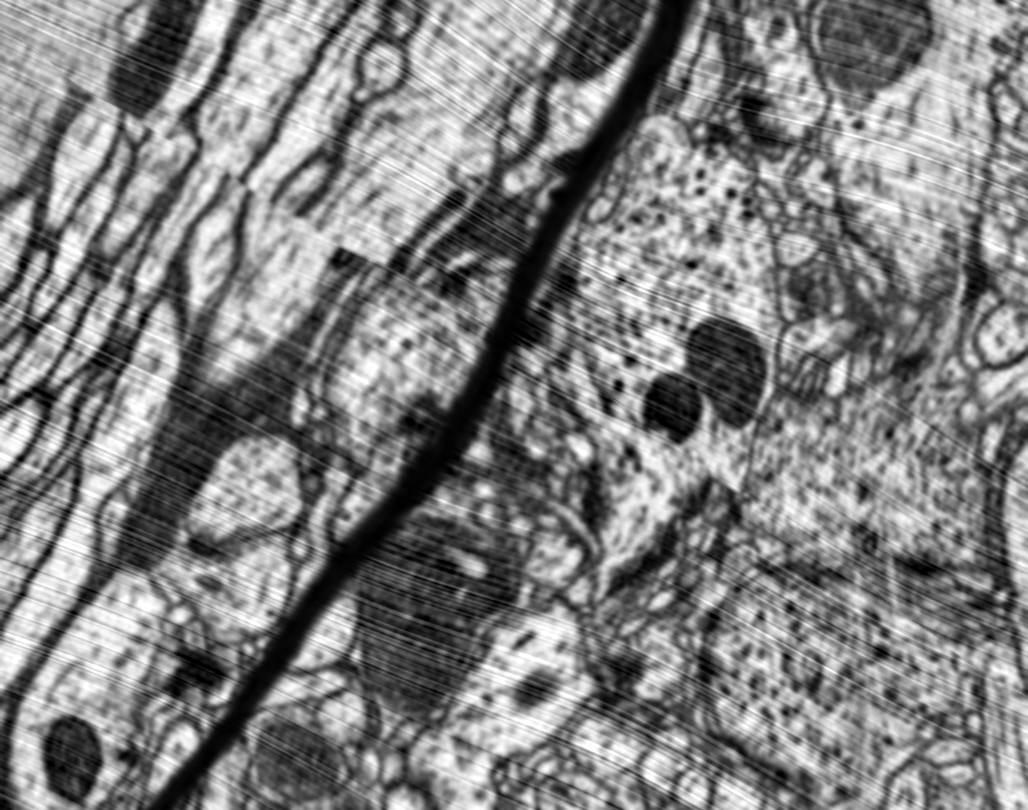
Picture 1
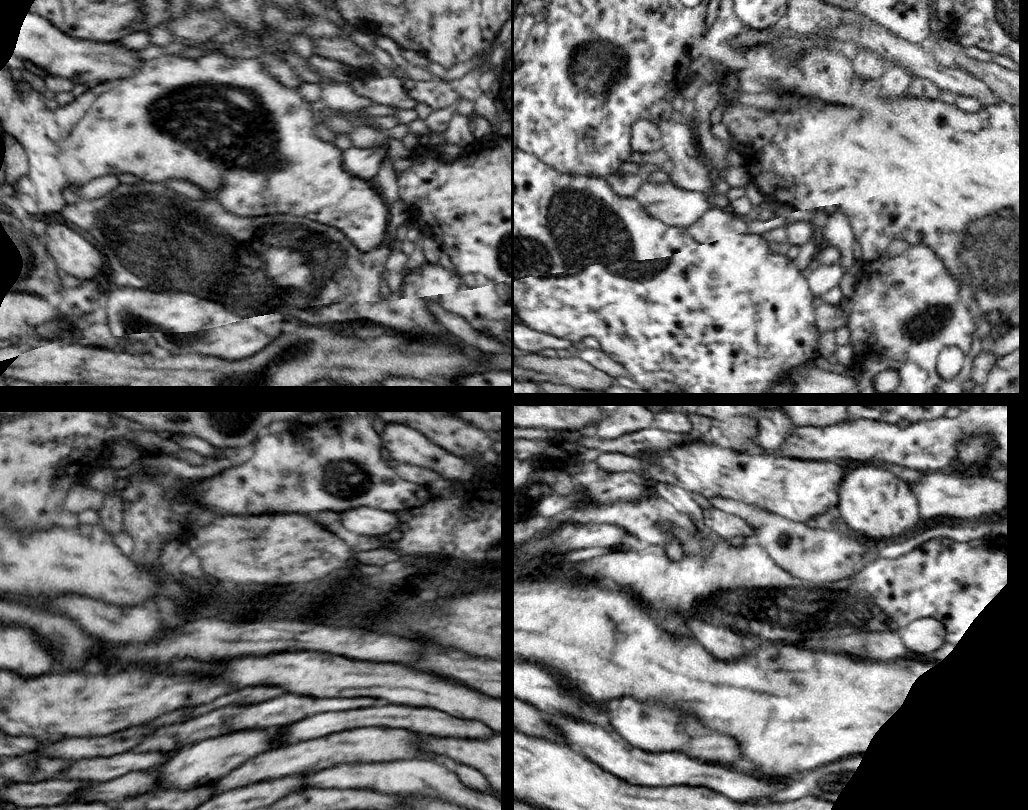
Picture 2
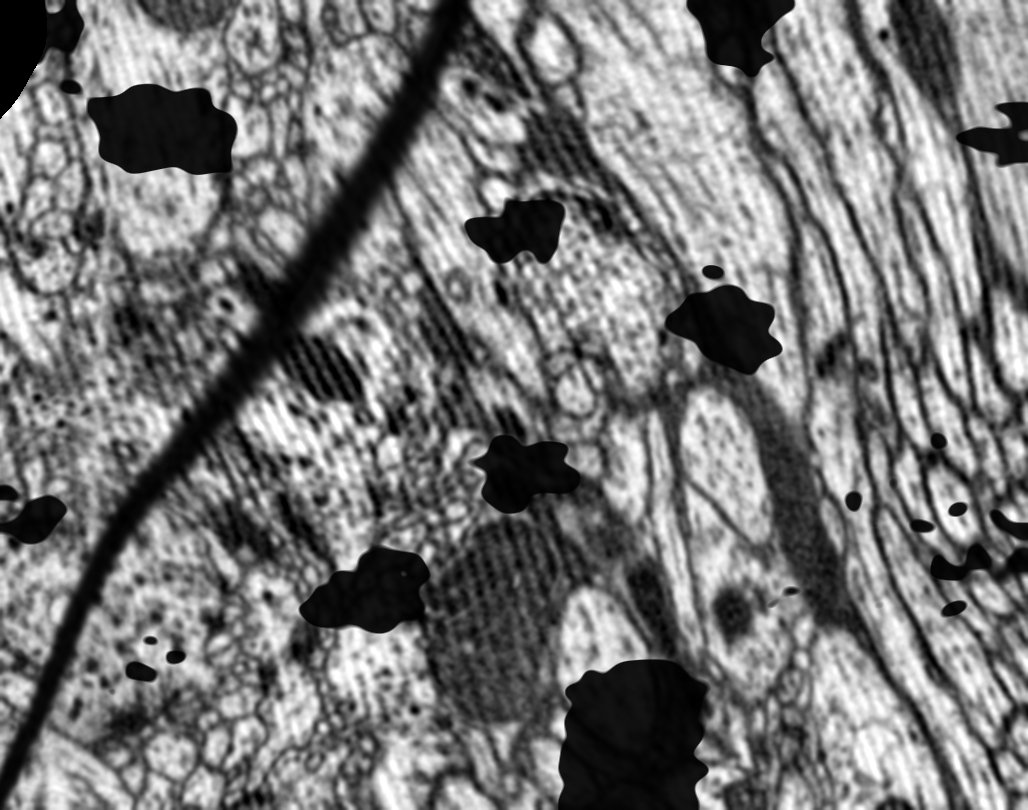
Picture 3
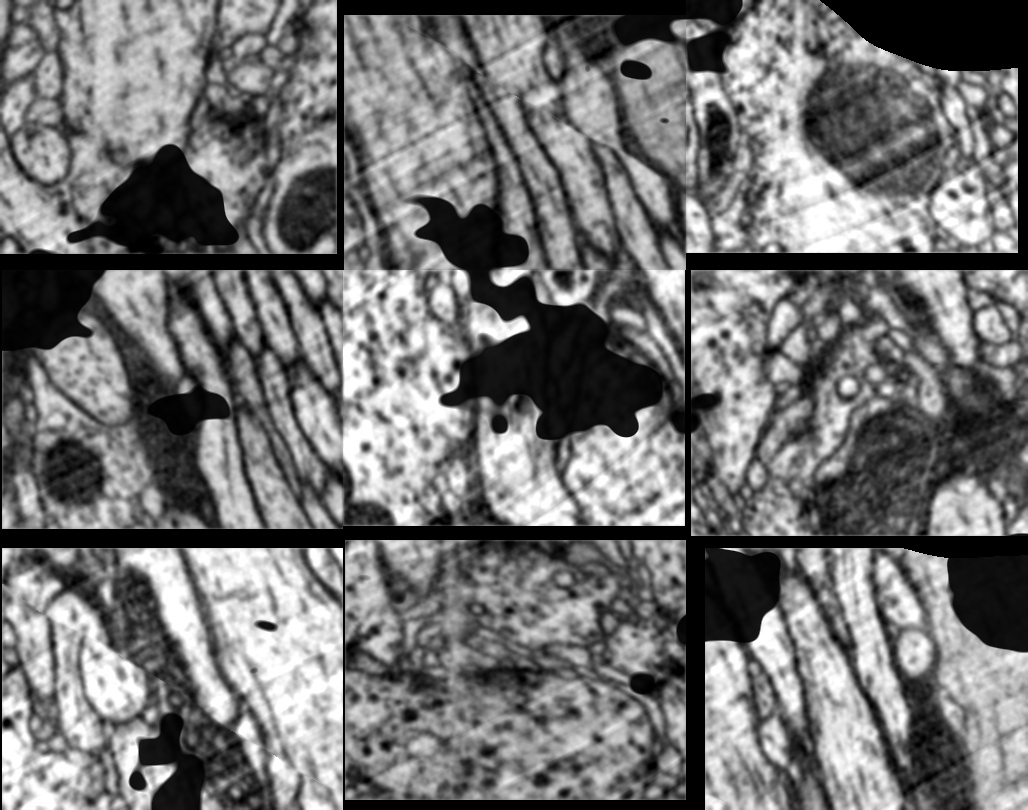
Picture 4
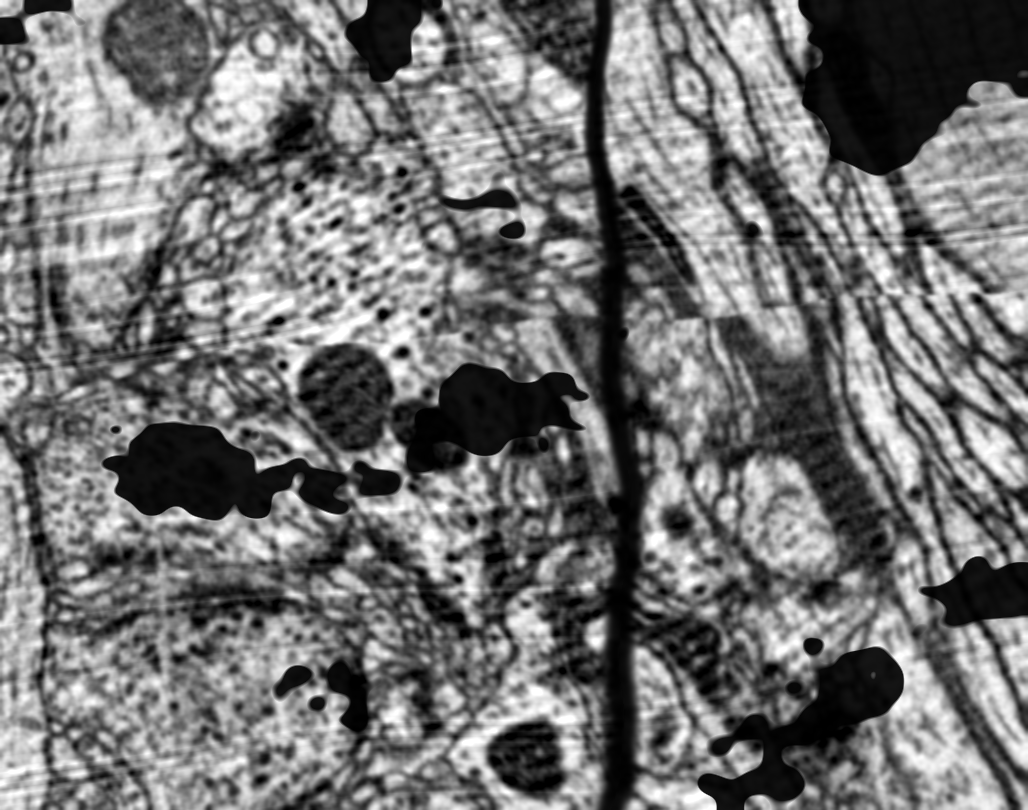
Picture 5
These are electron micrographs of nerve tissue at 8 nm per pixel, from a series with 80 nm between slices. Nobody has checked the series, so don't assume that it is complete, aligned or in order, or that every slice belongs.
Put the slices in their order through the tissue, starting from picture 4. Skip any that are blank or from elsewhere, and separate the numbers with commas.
4, 3, 1, 5, 2

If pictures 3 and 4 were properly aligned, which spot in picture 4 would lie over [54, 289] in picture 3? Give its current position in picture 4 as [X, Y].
[52, 175]

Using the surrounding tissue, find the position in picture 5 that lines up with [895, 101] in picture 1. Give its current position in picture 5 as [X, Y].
[125, 127]

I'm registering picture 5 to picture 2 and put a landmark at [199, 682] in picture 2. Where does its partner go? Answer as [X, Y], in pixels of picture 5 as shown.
[924, 480]

